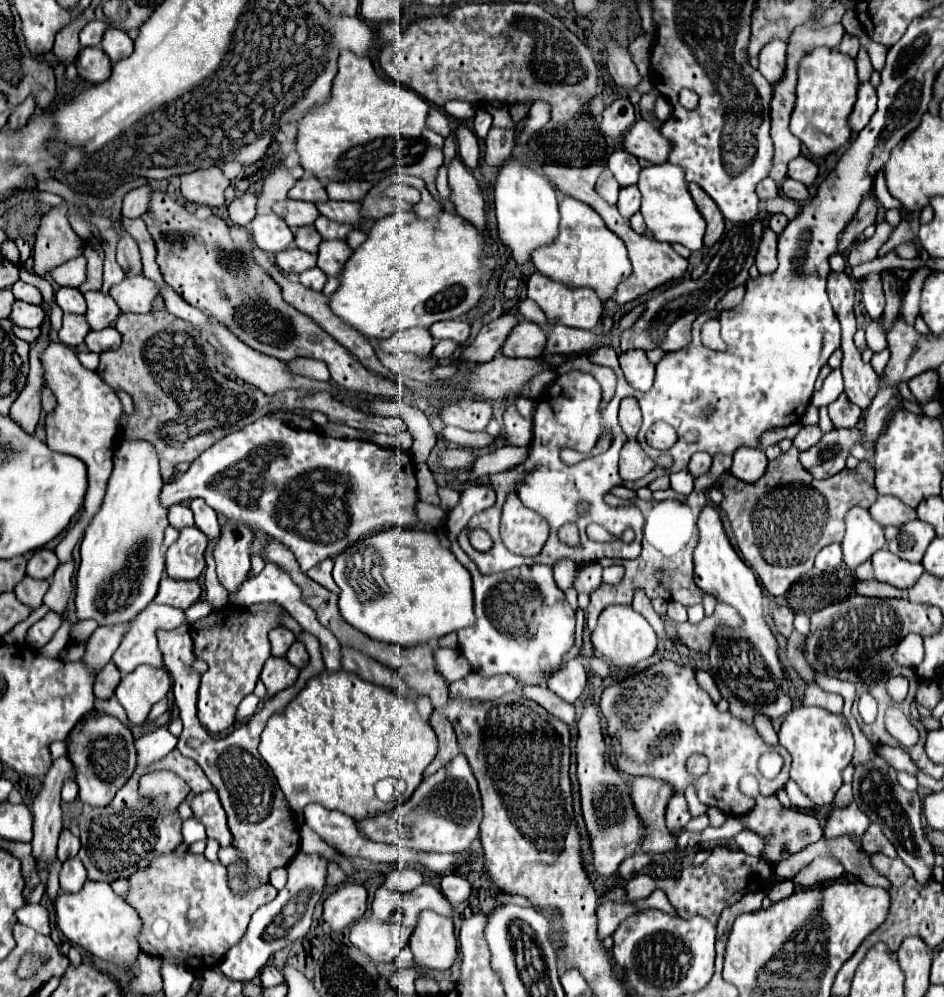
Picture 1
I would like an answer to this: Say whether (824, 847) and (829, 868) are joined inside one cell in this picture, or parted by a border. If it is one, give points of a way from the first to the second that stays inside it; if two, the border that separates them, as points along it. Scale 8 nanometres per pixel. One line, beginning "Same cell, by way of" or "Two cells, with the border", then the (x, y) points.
Two cells, with the border (790, 878), (794, 877), (803, 867), (810, 864), (814, 858), (819, 857), (830, 857), (839, 860), (840, 864), (844, 867), (845, 874)

